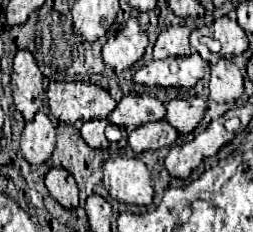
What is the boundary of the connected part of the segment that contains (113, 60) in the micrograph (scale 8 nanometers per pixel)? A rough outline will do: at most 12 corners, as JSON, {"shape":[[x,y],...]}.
{"shape":[[129,17],[103,45],[103,61],[117,73],[145,51],[147,35]]}

